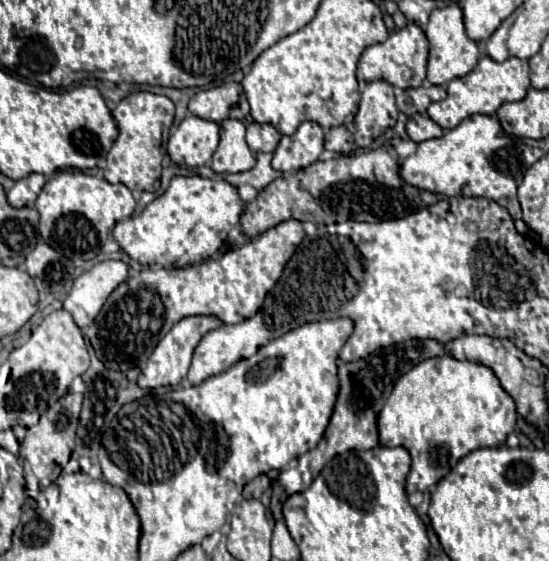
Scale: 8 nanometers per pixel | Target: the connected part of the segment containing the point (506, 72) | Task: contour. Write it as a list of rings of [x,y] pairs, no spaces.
[[[488,56],[480,58],[476,68],[466,74],[464,78],[456,78],[448,84],[448,96],[442,102],[434,102],[428,108],[430,118],[440,124],[444,130],[456,128],[464,118],[472,114],[496,114],[498,108],[506,102],[516,102],[526,96],[526,90],[530,88],[530,78],[528,78],[528,66],[520,58],[508,58],[504,62],[496,62]]]

